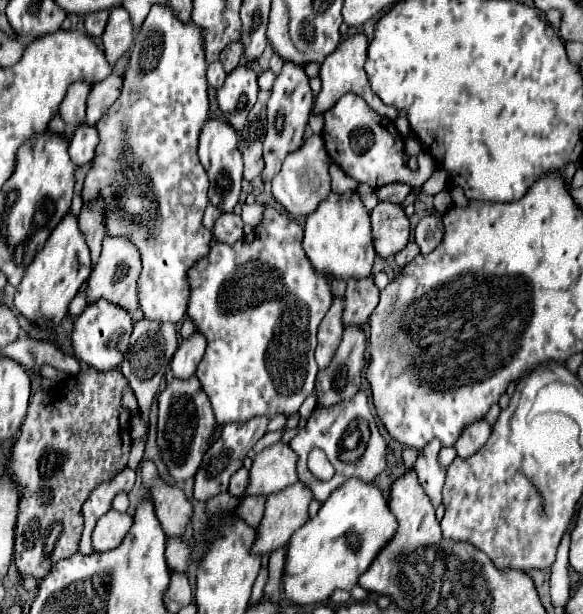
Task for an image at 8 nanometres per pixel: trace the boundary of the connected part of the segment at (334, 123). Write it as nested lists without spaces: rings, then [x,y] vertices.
[[[348,93],[324,114],[324,142],[330,158],[354,180],[380,188],[392,182],[408,182],[413,188],[422,186],[436,168],[433,158],[426,152],[419,154],[419,168],[416,172],[408,168],[404,160],[404,140],[396,130],[394,122],[372,112],[364,100]]]

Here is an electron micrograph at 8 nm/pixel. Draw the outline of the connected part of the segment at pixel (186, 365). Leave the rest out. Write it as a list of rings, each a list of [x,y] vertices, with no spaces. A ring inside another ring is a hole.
[[[196,332],[194,336],[182,340],[180,348],[176,350],[174,358],[172,358],[172,372],[174,372],[174,378],[190,378],[194,376],[196,372],[196,366],[200,364],[202,356],[204,356],[204,350],[206,350],[206,338]]]

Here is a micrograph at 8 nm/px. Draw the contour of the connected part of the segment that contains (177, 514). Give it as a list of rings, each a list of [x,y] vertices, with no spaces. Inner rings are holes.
[[[150,460],[142,462],[142,480],[150,488],[156,516],[166,536],[182,536],[192,516],[192,506],[184,496],[184,492],[176,486],[166,484],[158,474],[156,464]]]

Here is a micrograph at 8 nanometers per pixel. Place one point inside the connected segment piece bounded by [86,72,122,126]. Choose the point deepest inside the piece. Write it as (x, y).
(102, 96)

